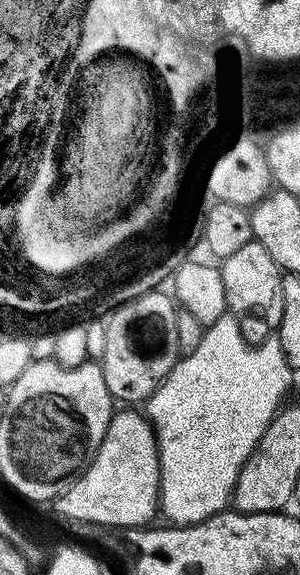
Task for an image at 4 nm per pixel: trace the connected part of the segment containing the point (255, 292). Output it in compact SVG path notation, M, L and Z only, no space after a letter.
M256 241L244 244L244 248L232 252L232 256L221 259L220 269L224 280L226 308L231 315L247 314L250 318L259 318L267 322L270 328L277 328L281 324L281 317L284 316L284 271L276 264L276 260L272 260L264 244Z

